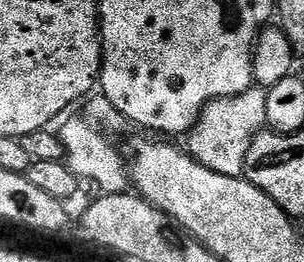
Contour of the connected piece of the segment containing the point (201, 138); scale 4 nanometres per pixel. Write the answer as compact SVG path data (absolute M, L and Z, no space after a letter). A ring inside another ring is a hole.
M253 87L242 94L233 95L230 98L218 98L214 102L206 104L196 125L187 134L187 152L198 163L204 165L210 172L220 173L221 176L236 176L241 178L245 174L249 146L255 137L267 128L267 90L262 87Z

